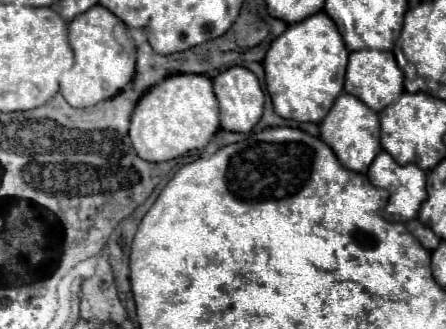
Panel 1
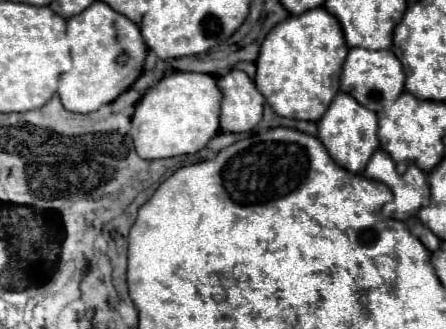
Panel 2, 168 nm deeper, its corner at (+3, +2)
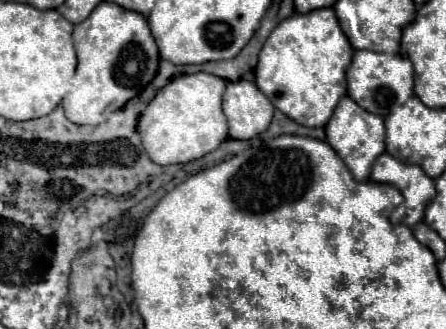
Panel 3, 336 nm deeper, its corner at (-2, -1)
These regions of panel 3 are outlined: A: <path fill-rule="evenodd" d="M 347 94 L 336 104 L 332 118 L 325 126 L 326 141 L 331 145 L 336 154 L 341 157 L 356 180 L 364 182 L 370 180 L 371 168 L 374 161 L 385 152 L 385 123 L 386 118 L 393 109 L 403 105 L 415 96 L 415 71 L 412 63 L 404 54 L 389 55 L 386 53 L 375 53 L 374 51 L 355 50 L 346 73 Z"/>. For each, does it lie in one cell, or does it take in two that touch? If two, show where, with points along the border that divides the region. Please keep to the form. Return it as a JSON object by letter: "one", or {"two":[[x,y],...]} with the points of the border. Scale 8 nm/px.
{"A":{"two":[[346,94],[359,106],[382,118]]}}

